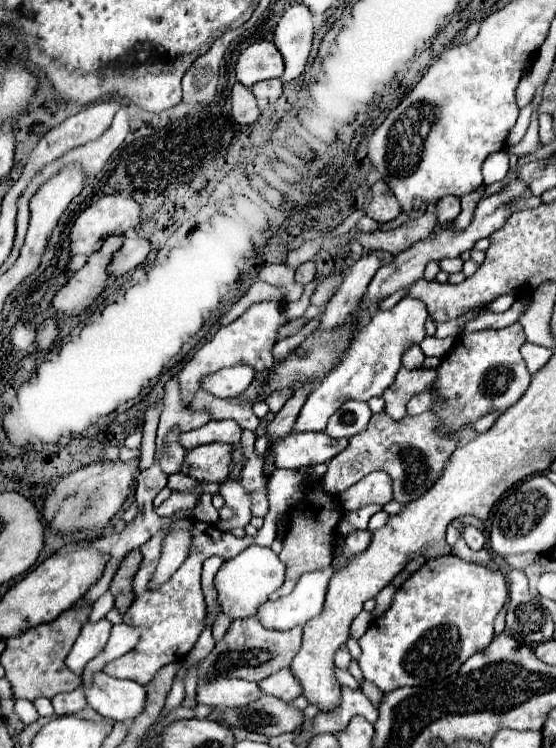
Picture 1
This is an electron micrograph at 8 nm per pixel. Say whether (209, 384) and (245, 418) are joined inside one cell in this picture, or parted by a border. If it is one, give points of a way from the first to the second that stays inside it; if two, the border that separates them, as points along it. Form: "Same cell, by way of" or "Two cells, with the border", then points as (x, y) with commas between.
Two cells, with the border (203, 390), (211, 393), (213, 396), (238, 396), (250, 386), (257, 372)

